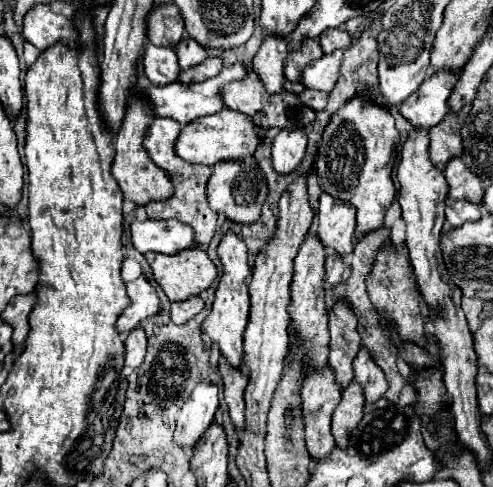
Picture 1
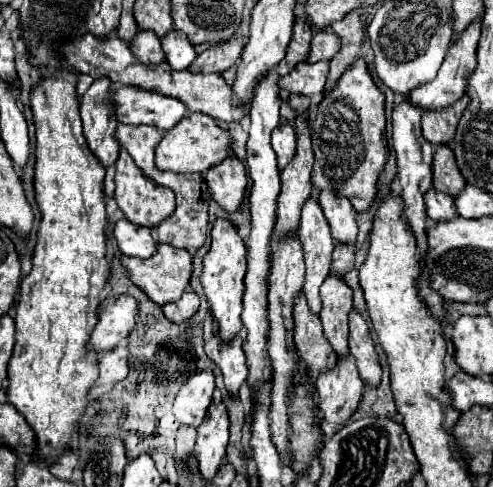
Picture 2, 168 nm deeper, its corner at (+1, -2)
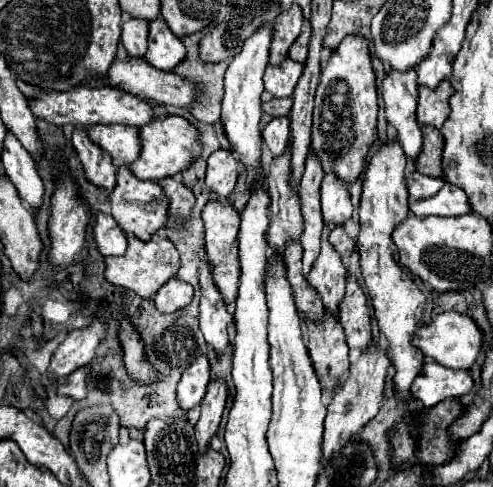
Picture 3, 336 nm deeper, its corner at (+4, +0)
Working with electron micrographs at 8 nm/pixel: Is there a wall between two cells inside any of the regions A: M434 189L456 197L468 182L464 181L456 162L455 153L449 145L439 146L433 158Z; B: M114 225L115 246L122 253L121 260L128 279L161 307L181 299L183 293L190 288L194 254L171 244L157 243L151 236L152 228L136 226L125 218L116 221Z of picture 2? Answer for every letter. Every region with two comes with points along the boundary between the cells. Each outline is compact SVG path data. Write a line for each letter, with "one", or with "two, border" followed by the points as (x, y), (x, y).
A: one
B: two, border (158, 243), (155, 247), (155, 252), (148, 257), (121, 255)

